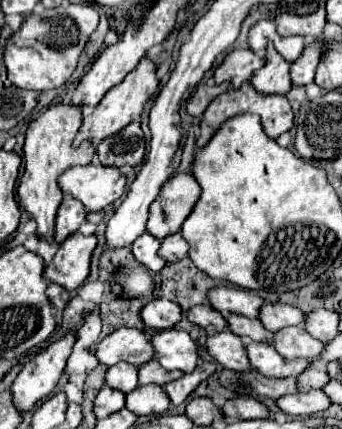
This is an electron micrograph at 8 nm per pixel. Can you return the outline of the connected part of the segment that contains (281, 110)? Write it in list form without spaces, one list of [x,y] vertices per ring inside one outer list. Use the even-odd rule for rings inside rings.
[[[245,81],[239,89],[229,89],[227,93],[221,93],[219,97],[215,97],[209,103],[209,107],[205,109],[203,119],[201,119],[201,135],[197,139],[197,147],[201,149],[213,137],[213,133],[219,129],[219,125],[223,121],[231,119],[233,115],[241,115],[241,113],[255,113],[255,115],[259,115],[263,131],[271,139],[279,137],[281,133],[285,133],[285,131],[289,131],[293,127],[293,111],[291,111],[289,101],[285,99],[285,95],[263,95],[263,93],[257,93],[257,89],[249,81]]]

